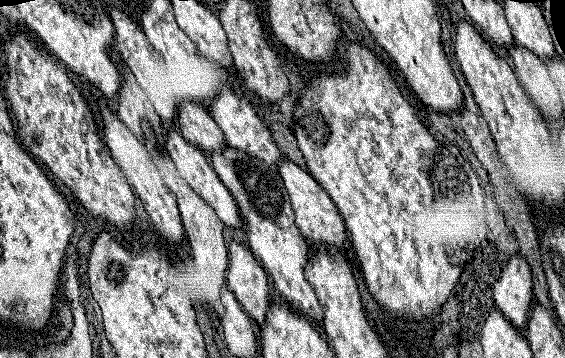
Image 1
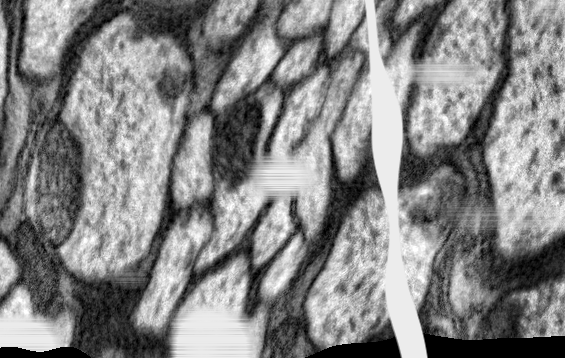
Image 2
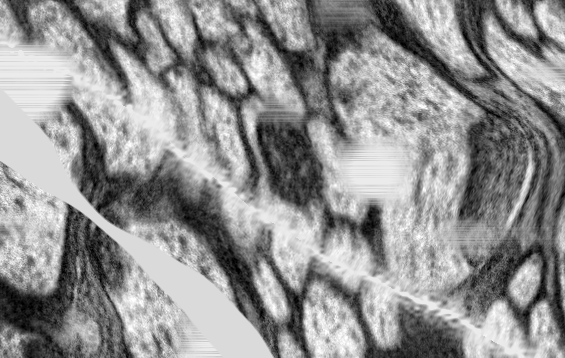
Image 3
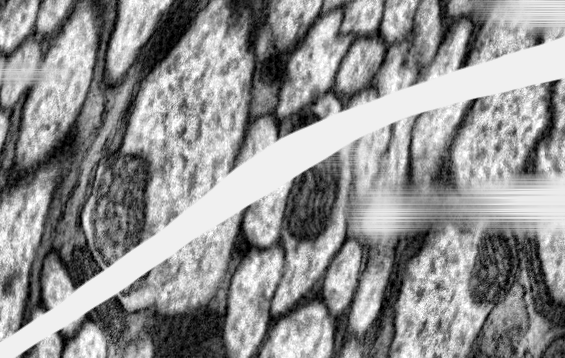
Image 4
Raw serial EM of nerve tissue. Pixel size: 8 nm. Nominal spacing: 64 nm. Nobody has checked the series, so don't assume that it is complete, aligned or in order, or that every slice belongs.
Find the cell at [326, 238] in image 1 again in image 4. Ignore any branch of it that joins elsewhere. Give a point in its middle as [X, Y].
[260, 222]

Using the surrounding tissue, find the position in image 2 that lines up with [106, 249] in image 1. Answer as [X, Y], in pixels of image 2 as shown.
[442, 184]

